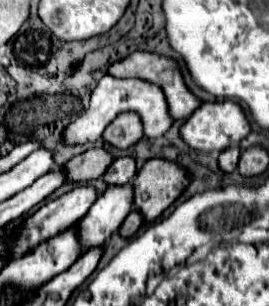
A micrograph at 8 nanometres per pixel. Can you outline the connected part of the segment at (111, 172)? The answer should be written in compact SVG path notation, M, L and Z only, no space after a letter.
M121 157L121 159L115 159L111 163L111 167L107 167L105 175L103 175L103 181L107 185L127 185L131 183L131 179L135 177L137 173L137 167L135 167L135 159L131 157Z

